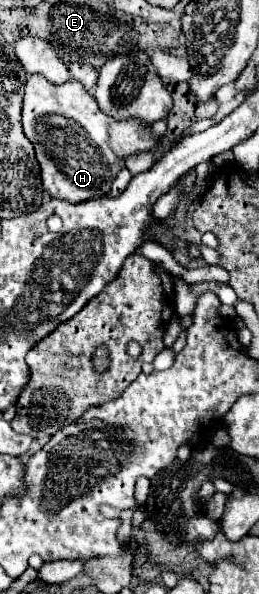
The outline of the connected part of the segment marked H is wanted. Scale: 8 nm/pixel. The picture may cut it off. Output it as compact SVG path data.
M29 75L23 99L23 129L35 147L41 167L43 189L69 203L83 203L103 197L111 191L111 183L125 167L129 155L151 151L159 145L151 125L141 119L117 121L99 111L95 97L75 79L63 85L49 83L43 75Z

